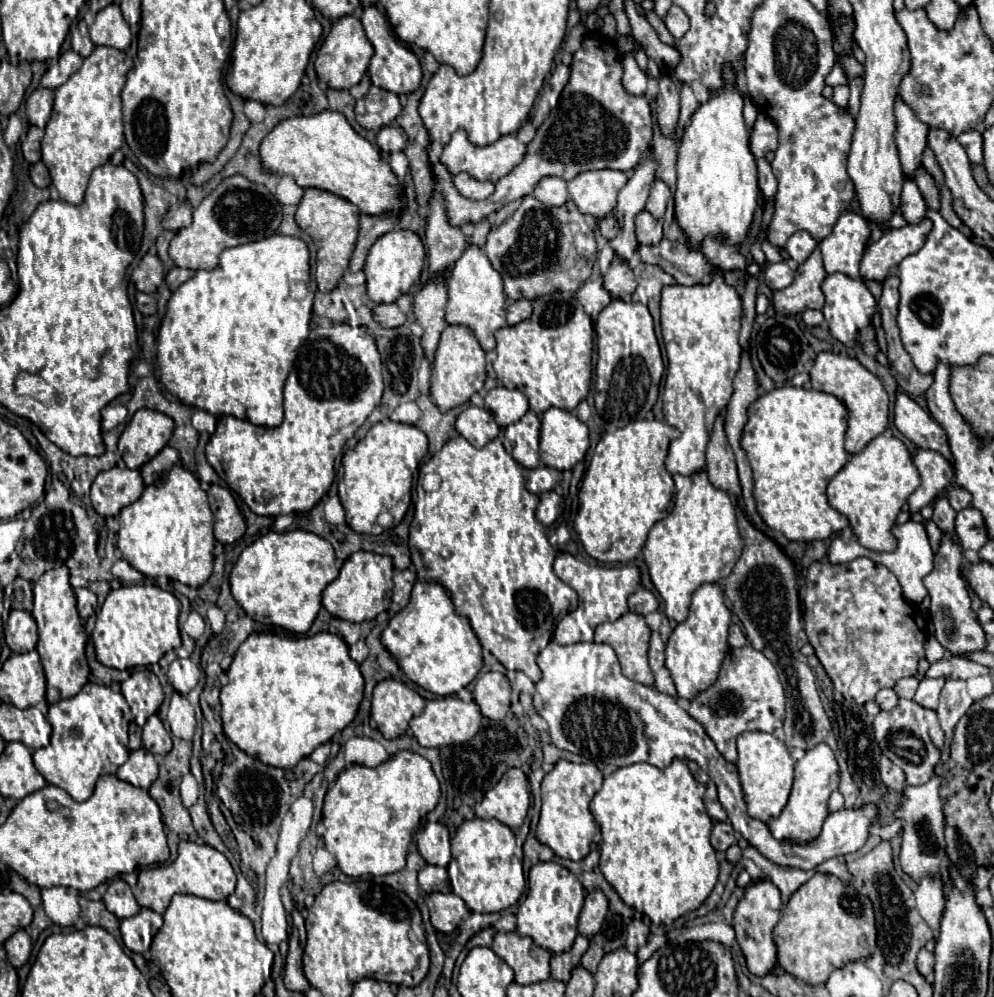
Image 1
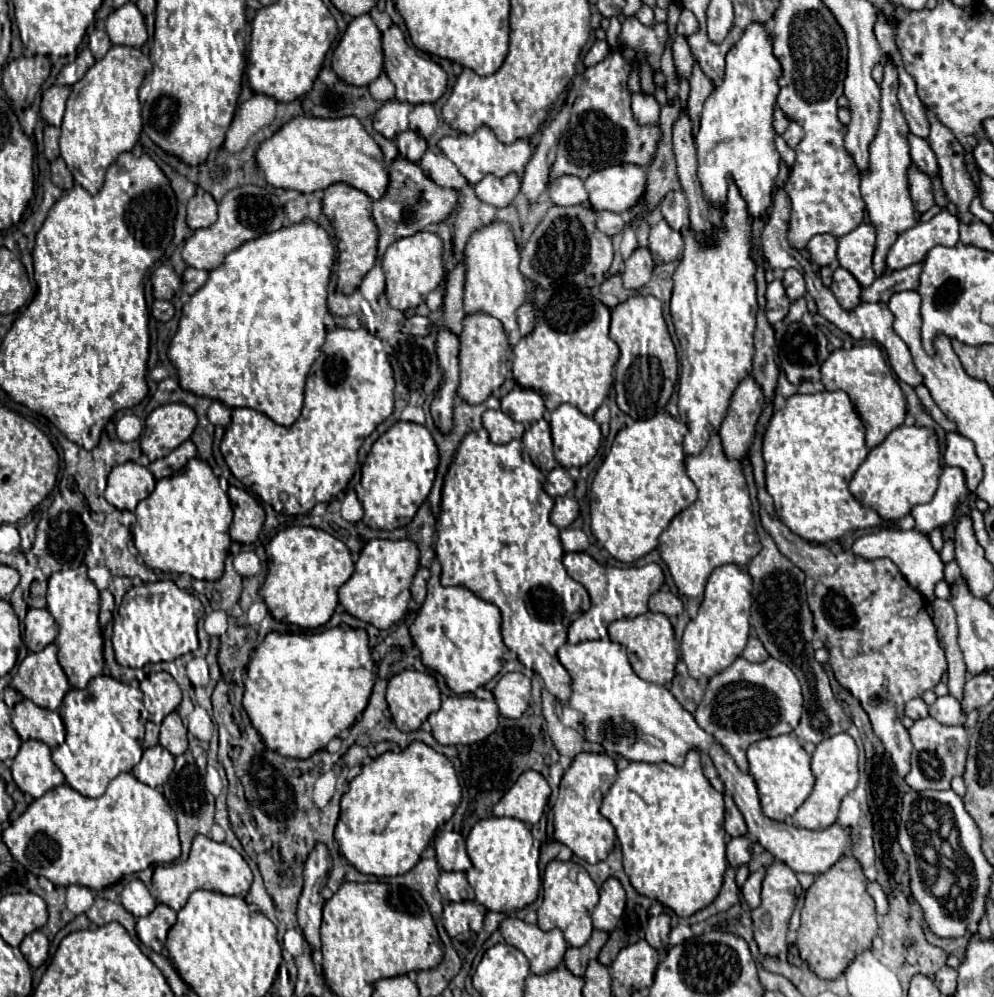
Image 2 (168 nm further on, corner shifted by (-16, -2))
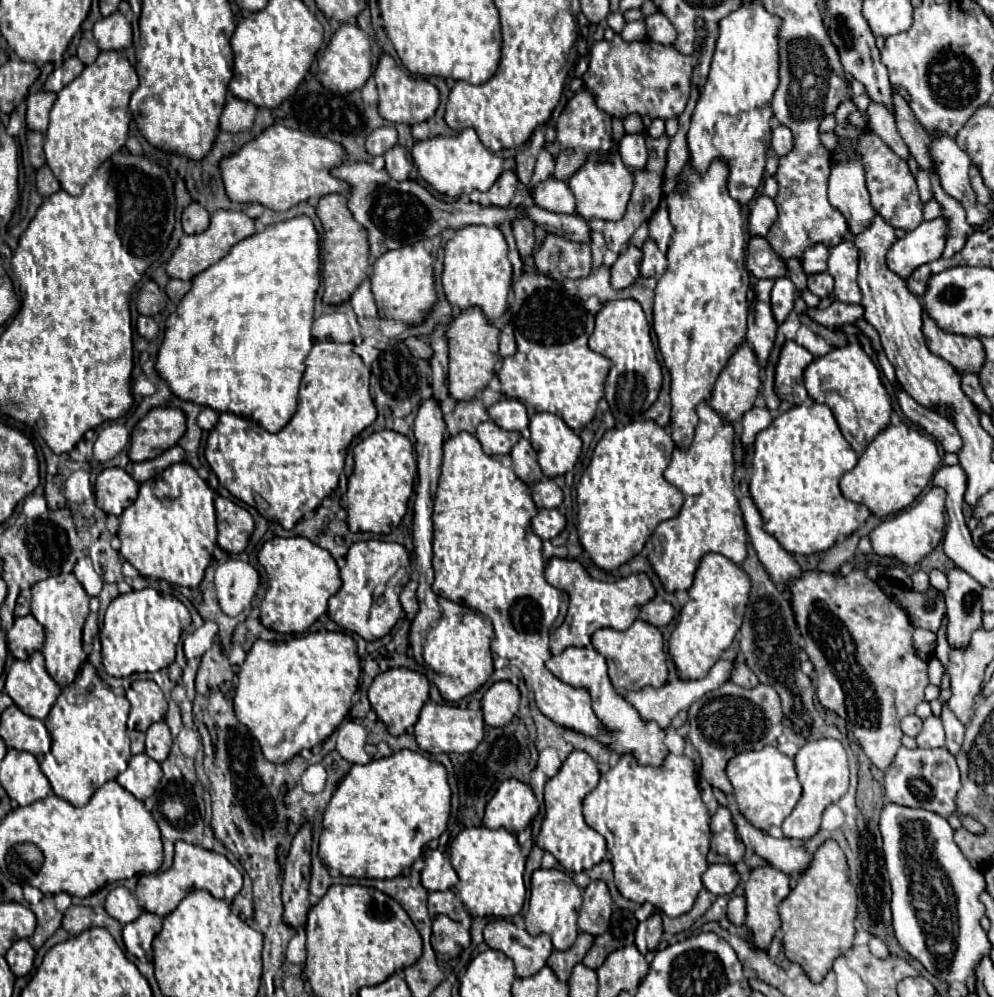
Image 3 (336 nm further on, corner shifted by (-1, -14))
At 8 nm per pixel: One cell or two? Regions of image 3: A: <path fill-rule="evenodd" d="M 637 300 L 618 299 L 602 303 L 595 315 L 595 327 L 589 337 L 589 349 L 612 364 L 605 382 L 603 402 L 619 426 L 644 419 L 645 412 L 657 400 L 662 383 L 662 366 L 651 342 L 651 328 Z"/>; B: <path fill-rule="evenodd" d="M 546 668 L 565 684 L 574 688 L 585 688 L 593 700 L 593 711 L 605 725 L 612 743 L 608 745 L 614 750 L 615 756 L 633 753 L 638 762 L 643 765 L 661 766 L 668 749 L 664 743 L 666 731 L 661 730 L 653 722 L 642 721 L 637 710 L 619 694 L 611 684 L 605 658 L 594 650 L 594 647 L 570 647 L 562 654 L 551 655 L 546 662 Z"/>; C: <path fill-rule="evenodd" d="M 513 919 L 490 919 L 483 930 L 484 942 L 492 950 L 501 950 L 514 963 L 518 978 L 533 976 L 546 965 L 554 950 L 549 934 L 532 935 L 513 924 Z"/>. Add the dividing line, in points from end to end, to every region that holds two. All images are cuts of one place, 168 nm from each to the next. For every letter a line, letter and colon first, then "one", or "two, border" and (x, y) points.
A: one
B: one
C: one

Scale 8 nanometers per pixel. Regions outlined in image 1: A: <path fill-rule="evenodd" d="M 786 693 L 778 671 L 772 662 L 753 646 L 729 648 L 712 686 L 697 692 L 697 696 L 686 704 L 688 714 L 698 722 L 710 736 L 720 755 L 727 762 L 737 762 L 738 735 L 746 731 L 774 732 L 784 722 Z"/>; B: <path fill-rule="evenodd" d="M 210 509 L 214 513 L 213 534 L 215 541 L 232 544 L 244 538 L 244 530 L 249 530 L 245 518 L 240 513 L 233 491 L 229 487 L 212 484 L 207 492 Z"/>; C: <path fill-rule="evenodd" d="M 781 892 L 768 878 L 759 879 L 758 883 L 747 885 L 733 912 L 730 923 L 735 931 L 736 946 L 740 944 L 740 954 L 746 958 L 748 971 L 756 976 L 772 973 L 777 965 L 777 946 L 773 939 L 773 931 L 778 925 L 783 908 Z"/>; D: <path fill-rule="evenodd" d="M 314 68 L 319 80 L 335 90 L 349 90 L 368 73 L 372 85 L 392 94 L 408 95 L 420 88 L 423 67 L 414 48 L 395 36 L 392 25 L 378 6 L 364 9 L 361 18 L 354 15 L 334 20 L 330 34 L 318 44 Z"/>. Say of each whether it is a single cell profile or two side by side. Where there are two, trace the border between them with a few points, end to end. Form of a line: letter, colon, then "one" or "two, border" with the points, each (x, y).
A: one
B: one
C: one
D: two, border (359, 19), (365, 36), (373, 47), (373, 54), (366, 69), (367, 72)

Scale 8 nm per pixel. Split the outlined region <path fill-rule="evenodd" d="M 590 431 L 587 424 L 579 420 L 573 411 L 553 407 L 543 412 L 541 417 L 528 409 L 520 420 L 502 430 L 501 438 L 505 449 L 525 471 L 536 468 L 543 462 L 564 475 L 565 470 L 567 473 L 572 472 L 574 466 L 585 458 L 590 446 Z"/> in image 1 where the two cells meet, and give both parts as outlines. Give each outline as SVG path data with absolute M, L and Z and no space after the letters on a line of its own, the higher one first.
M556 407L541 414L540 425L540 461L563 475L572 472L589 450L590 428L573 411Z
M528 412L514 424L502 430L503 446L525 471L541 464L539 454L541 417Z

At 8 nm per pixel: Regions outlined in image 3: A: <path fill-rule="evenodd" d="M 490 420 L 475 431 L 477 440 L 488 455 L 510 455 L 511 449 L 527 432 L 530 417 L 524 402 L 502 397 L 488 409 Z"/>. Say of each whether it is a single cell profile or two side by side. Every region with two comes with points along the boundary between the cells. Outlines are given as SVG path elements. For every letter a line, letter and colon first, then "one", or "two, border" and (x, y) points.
A: two, border (490, 420), (504, 429), (516, 430), (522, 433)

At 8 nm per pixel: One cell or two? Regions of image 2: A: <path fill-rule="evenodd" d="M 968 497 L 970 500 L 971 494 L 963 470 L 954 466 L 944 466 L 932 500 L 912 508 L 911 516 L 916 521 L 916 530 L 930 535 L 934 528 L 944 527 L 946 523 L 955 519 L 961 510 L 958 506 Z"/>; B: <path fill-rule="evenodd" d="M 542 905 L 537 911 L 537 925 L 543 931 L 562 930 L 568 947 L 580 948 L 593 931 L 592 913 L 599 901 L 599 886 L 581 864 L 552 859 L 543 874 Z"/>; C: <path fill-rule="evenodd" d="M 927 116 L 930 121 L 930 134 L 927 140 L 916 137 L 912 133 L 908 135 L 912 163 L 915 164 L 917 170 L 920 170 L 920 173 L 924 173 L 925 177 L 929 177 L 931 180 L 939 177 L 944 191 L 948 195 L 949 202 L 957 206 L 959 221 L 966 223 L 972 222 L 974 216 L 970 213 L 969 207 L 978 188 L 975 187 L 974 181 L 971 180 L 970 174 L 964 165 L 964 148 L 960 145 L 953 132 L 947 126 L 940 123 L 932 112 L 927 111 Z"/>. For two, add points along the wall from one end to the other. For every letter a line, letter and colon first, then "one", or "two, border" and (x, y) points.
A: one
B: one
C: two, border (927, 140), (938, 163), (939, 176)

